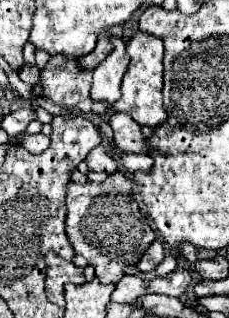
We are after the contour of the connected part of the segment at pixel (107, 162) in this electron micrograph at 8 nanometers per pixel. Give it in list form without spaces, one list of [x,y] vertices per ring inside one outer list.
[[[97,145],[95,149],[91,149],[91,153],[85,157],[85,163],[87,163],[87,167],[91,171],[103,171],[103,173],[115,173],[117,171],[115,159],[101,145]]]

